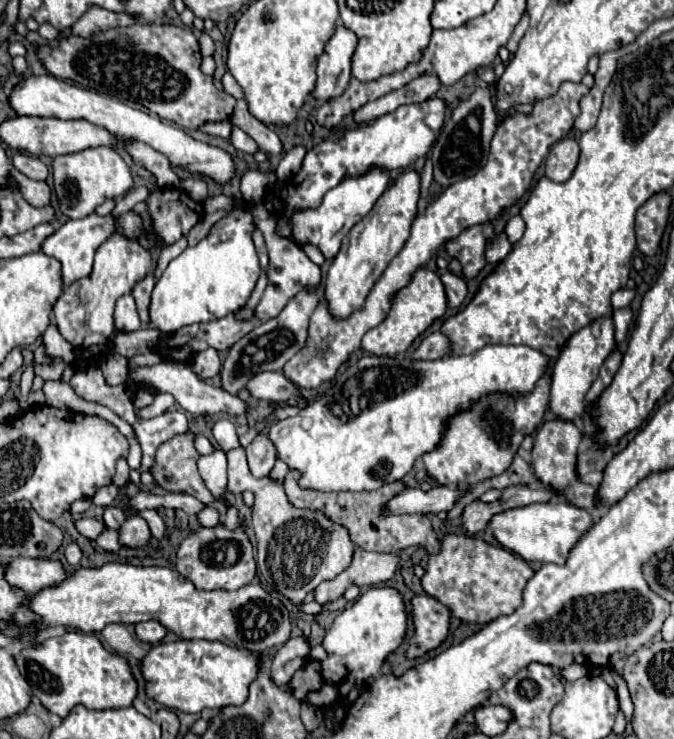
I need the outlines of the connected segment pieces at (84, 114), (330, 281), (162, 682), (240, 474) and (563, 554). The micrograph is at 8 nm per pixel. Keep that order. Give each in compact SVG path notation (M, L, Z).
M41 75L41 77L27 77L23 79L11 93L9 97L9 105L15 109L17 115L33 115L33 117L57 117L57 119L85 119L97 127L107 129L109 133L117 135L119 141L129 143L129 141L139 141L139 143L147 143L149 147L153 147L155 151L163 153L171 167L181 167L187 169L189 173L199 173L203 177L213 179L217 185L225 185L227 181L231 181L231 177L235 175L235 161L233 157L219 149L213 147L209 143L197 141L193 137L189 137L183 129L171 125L171 123L163 123L159 117L147 115L132 105L125 105L121 101L115 101L111 97L103 97L95 91L83 89L79 85L67 83L63 79L57 79L53 75Z
M407 171L393 185L377 199L373 209L353 225L349 235L343 239L339 253L335 255L327 279L325 279L325 301L329 313L335 319L347 319L351 313L359 311L389 265L389 261L403 249L405 241L409 239L411 223L417 215L417 199L419 199L419 173Z
M191 639L175 643L159 643L141 659L145 693L149 699L185 713L201 713L201 709L219 709L239 705L247 699L249 683L257 675L257 657L219 641Z
M243 447L227 451L227 477L229 493L237 495L251 491L255 495L253 531L257 537L257 569L281 595L299 605L319 583L335 579L335 575L347 569L355 551L347 529L331 523L323 513L291 507L281 483L275 483L269 477L255 479L247 467Z
M547 501L501 511L491 517L487 529L503 549L517 553L525 561L563 563L563 559L567 559L567 551L571 551L571 547L581 539L583 533L587 533L591 525L593 515L589 511L571 507L565 501Z

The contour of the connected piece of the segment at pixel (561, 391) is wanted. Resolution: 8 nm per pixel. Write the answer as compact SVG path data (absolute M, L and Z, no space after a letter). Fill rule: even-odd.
M601 317L571 335L567 341L563 353L559 355L555 367L553 367L553 377L551 377L551 401L549 401L549 411L563 419L563 421L575 421L585 413L583 407L583 397L589 391L591 383L597 379L599 367L603 365L605 357L615 349L613 341L613 319L611 317Z

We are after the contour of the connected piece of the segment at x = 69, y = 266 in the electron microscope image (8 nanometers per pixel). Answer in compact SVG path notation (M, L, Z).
M129 211L125 217L121 219L113 219L111 215L107 217L99 217L95 213L77 219L77 221L67 221L65 225L61 225L53 235L49 235L43 243L41 243L41 253L55 257L61 263L61 279L63 279L63 287L69 287L75 279L87 277L91 273L91 263L93 263L93 255L99 247L99 243L103 243L103 239L107 239L107 235L111 235L111 231L123 231L123 235L131 235L133 239L139 239L143 235L143 221L141 217L137 217L133 211Z

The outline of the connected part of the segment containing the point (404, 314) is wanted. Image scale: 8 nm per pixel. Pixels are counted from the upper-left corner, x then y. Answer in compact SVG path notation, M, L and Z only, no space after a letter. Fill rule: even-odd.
M417 269L409 281L409 285L405 285L403 289L399 289L393 297L391 297L391 307L387 311L387 317L373 329L369 329L365 333L365 337L361 339L361 349L373 355L387 355L393 357L401 351L407 351L409 345L437 319L443 317L447 309L447 297L445 297L445 289L443 283L439 279L439 275L431 269Z

